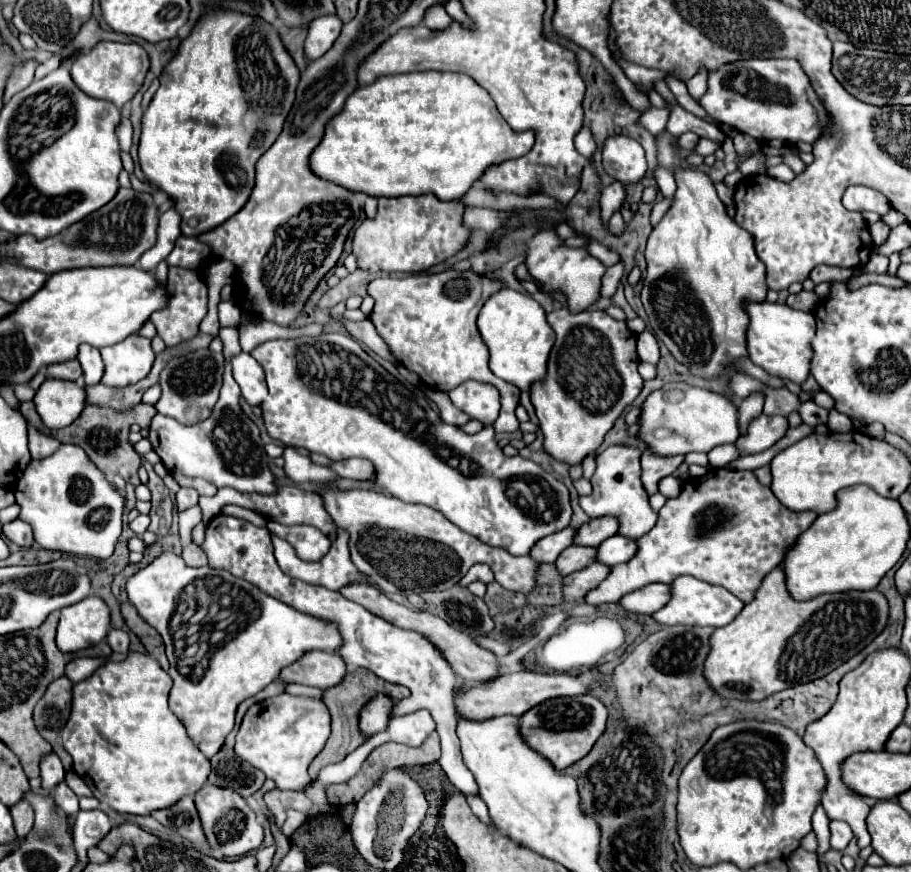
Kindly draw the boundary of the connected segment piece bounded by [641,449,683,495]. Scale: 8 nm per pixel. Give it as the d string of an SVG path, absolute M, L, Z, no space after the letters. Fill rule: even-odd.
M645 449L641 455L641 469L643 469L641 481L643 481L645 491L649 495L655 495L657 483L663 477L673 475L681 463L683 463L681 455L677 455L677 457L655 457L653 453L647 453L647 449Z

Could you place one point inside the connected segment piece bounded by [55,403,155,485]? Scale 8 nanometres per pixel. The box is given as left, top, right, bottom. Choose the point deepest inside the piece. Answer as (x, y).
(104, 434)

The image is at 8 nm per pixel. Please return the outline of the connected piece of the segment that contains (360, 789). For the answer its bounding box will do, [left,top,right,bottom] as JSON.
[326,733,441,805]

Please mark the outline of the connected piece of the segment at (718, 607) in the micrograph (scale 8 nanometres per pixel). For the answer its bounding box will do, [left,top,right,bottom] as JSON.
[653,577,743,627]

